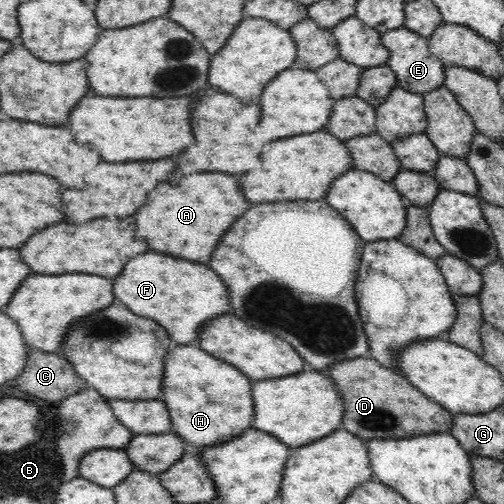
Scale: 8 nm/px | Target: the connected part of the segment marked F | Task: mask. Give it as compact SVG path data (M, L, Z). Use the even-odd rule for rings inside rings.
M154 252L138 254L130 262L126 262L120 276L115 276L110 281L115 300L124 303L134 314L161 324L170 335L173 345L197 343L197 334L207 320L232 312L227 286L216 272L209 266L194 264L188 260L174 258L174 256L154 254Z

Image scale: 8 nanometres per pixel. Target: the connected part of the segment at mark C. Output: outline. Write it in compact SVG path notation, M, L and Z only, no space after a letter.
M31 349L27 363L11 381L12 388L47 400L53 404L64 400L80 389L90 387L77 375L74 367L59 354Z

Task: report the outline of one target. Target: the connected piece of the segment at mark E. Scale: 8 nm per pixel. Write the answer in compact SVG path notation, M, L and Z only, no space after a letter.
M400 27L381 33L381 43L389 50L387 65L395 72L399 88L423 96L430 90L444 87L445 64L430 52L426 37L406 27Z

